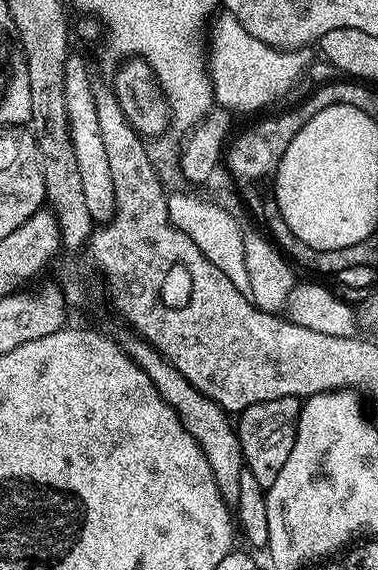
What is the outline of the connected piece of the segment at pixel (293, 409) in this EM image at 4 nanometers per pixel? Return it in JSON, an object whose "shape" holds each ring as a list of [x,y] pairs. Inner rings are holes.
{"shape":[[[295,396],[267,398],[267,402],[255,402],[255,406],[247,406],[236,417],[235,427],[244,467],[255,474],[255,482],[259,482],[263,489],[268,490],[275,478],[279,478],[279,470],[283,470],[283,462],[287,462],[287,456],[295,446],[301,405],[302,401]]]}

